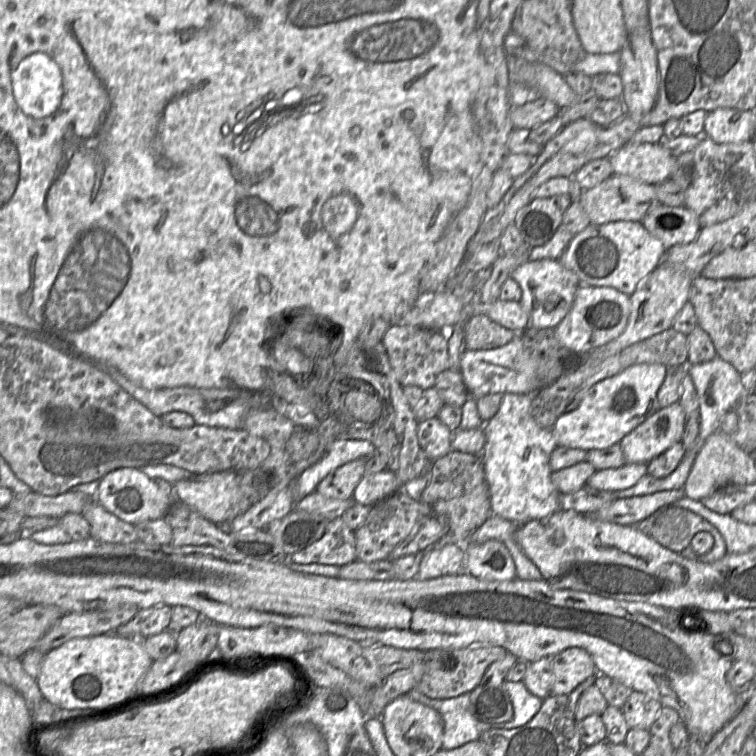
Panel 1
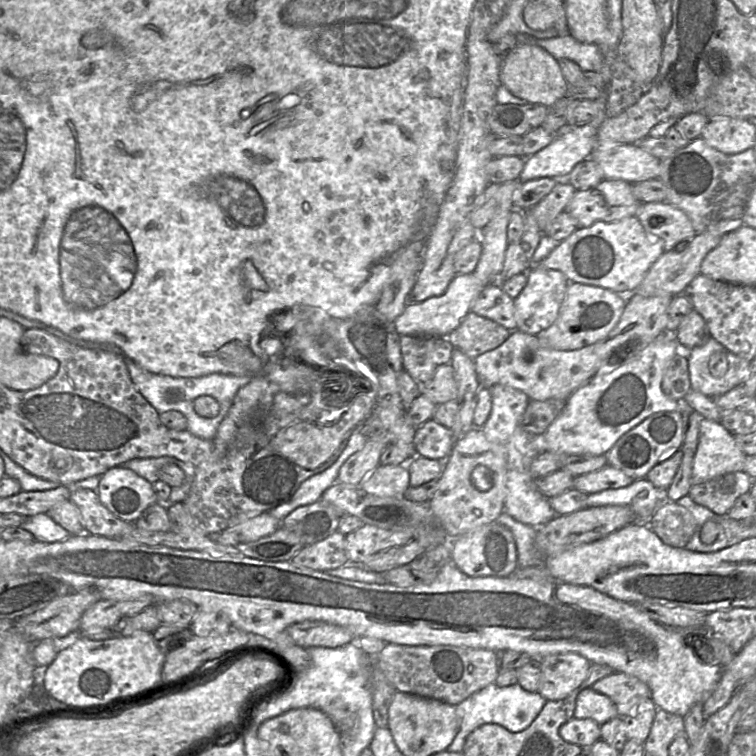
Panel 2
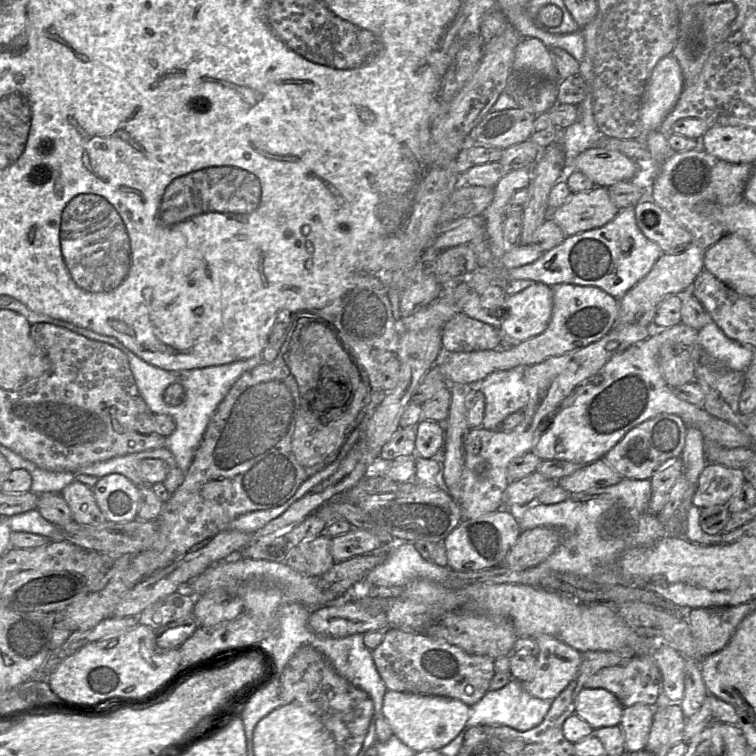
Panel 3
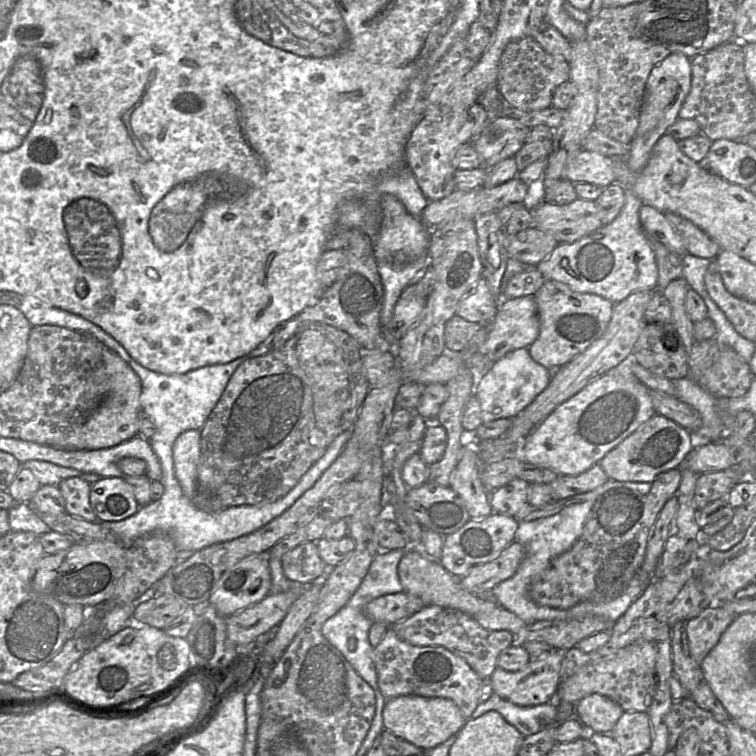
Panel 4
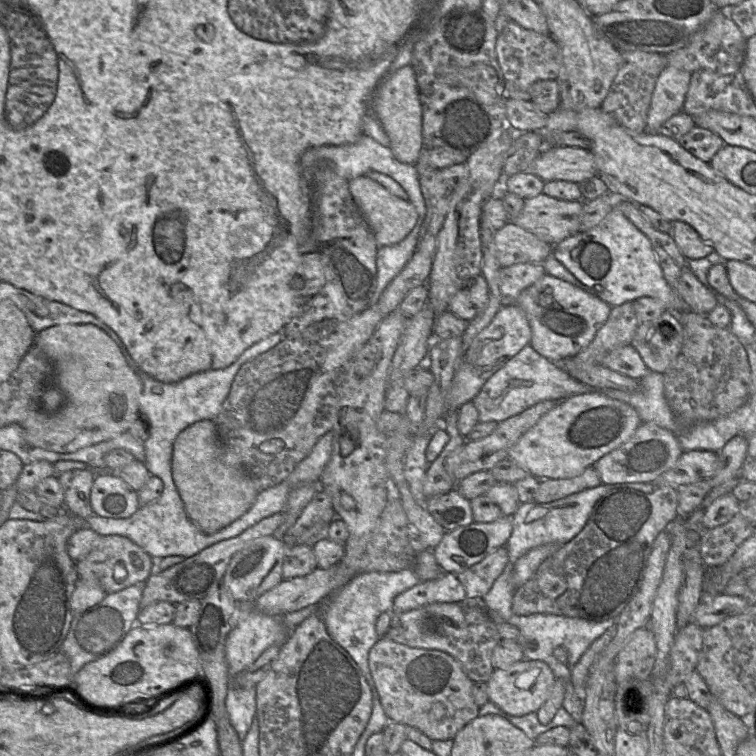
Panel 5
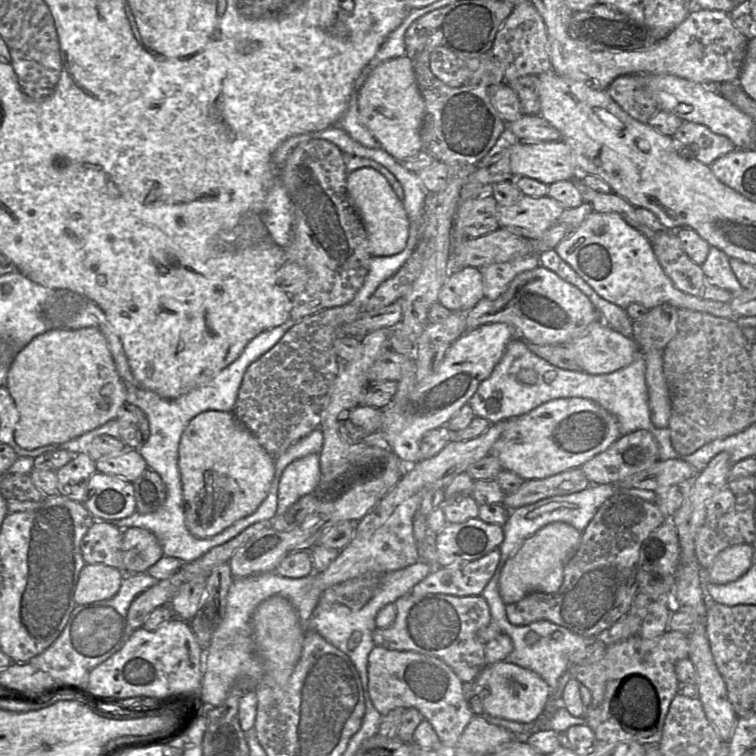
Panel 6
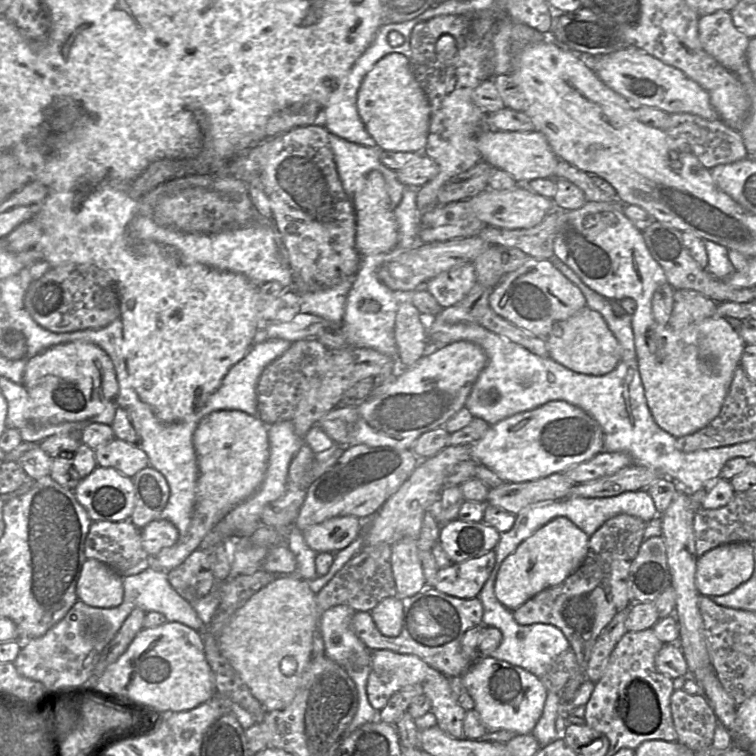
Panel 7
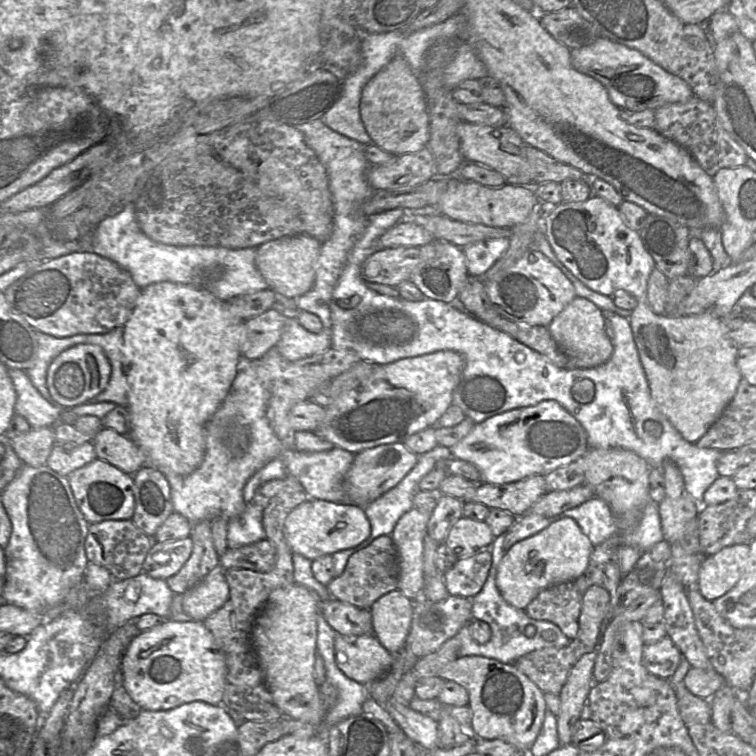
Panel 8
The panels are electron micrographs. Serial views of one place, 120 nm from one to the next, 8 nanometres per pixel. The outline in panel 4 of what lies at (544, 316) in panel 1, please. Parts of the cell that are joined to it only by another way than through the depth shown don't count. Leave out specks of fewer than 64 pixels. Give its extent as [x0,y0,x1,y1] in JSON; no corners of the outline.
[481,296,539,365]

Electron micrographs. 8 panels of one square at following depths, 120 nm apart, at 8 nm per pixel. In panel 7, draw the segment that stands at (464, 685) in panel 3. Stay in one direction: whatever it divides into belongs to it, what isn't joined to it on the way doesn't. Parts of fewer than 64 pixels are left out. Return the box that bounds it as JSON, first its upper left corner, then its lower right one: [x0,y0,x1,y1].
[367,649,466,738]

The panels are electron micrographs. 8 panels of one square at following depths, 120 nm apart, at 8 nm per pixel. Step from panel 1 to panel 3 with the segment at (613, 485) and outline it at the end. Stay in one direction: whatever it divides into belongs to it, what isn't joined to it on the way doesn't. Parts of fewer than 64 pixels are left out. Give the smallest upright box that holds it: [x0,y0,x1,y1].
[558,458,624,493]

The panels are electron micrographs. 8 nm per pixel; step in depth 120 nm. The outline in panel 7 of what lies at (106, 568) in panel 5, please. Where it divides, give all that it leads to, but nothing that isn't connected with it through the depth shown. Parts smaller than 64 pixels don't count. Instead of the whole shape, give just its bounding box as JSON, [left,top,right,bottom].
[140,519,179,557]

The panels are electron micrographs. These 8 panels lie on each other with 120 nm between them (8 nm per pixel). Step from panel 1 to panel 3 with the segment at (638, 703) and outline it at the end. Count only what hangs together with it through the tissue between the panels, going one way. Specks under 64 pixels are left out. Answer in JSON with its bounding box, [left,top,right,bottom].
[621,704,654,754]

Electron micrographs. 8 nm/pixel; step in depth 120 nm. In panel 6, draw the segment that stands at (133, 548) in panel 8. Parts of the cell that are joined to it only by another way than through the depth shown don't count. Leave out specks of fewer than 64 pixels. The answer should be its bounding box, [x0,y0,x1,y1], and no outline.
[81,520,124,572]

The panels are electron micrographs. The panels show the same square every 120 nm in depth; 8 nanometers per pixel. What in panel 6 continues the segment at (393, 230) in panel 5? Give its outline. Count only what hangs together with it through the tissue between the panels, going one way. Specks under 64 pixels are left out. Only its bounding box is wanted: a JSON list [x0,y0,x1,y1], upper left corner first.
[347,168,409,256]

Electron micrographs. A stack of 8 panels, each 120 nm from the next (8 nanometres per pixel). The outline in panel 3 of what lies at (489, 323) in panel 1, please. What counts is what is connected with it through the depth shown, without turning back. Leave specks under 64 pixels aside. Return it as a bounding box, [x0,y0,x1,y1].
[441,311,501,354]

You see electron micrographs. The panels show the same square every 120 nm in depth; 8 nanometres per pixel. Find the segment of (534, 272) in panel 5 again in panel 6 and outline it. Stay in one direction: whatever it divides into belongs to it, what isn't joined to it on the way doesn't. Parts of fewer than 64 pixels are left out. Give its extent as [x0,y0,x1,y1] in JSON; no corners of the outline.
[483,254,540,299]

